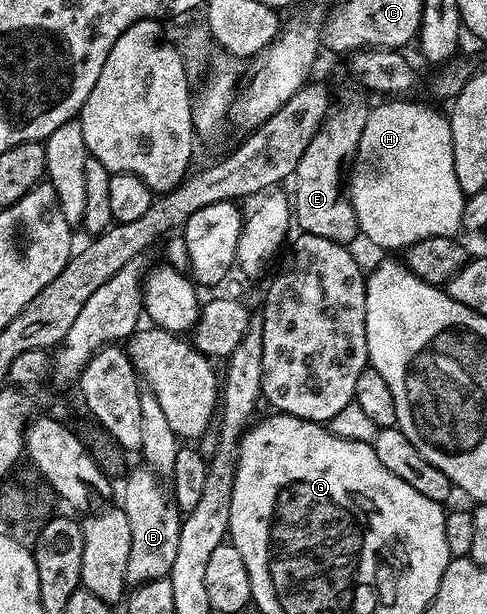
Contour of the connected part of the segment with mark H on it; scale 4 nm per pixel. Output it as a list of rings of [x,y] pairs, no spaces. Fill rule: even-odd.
[[[381,104],[370,107],[367,126],[363,126],[363,136],[359,138],[359,146],[355,157],[357,169],[352,169],[347,180],[347,195],[353,204],[353,209],[357,215],[357,226],[362,237],[366,236],[377,248],[398,248],[404,250],[410,244],[419,242],[423,238],[435,238],[436,236],[456,237],[461,229],[461,217],[465,204],[465,191],[459,186],[459,178],[455,178],[455,162],[453,161],[453,143],[451,142],[451,126],[448,115],[436,112],[433,108],[428,108],[425,104]]]

